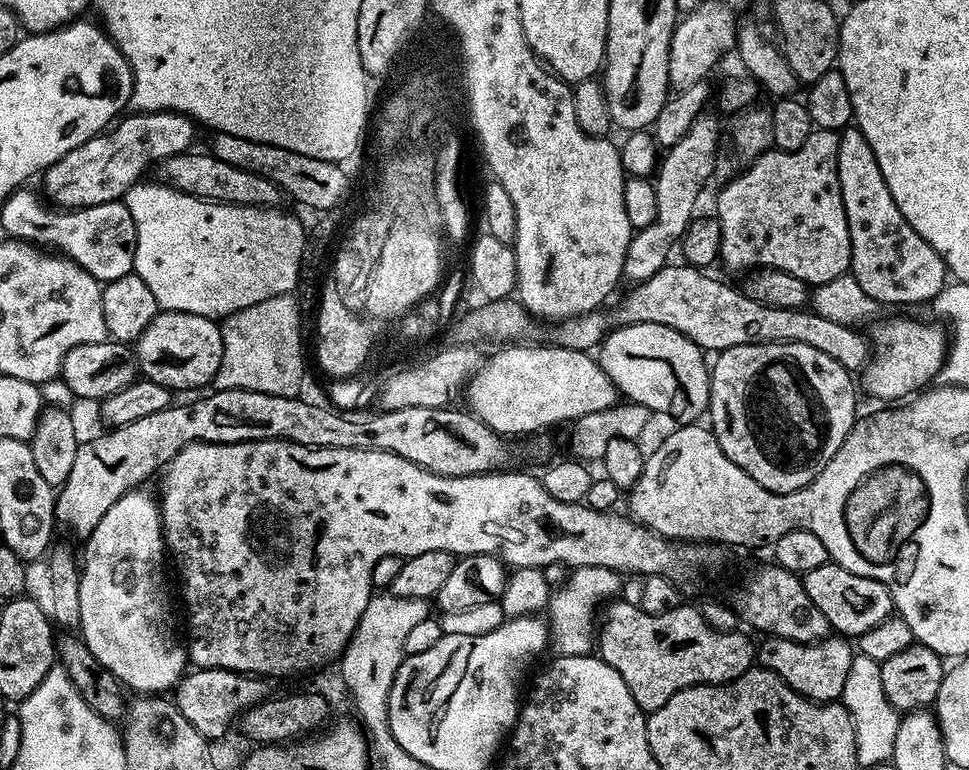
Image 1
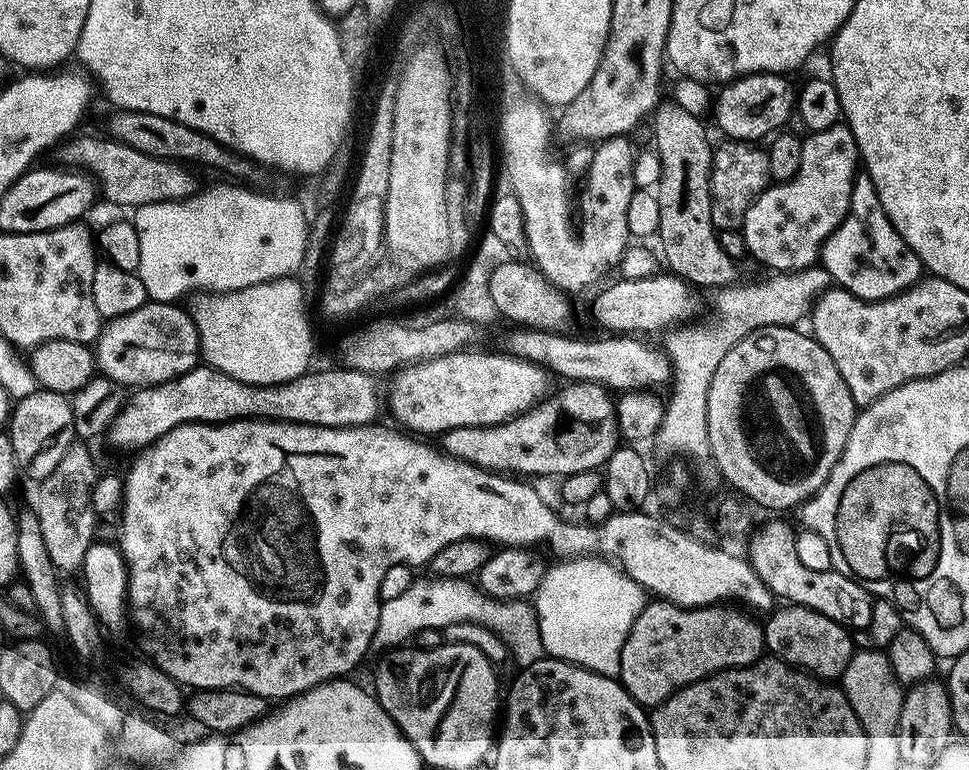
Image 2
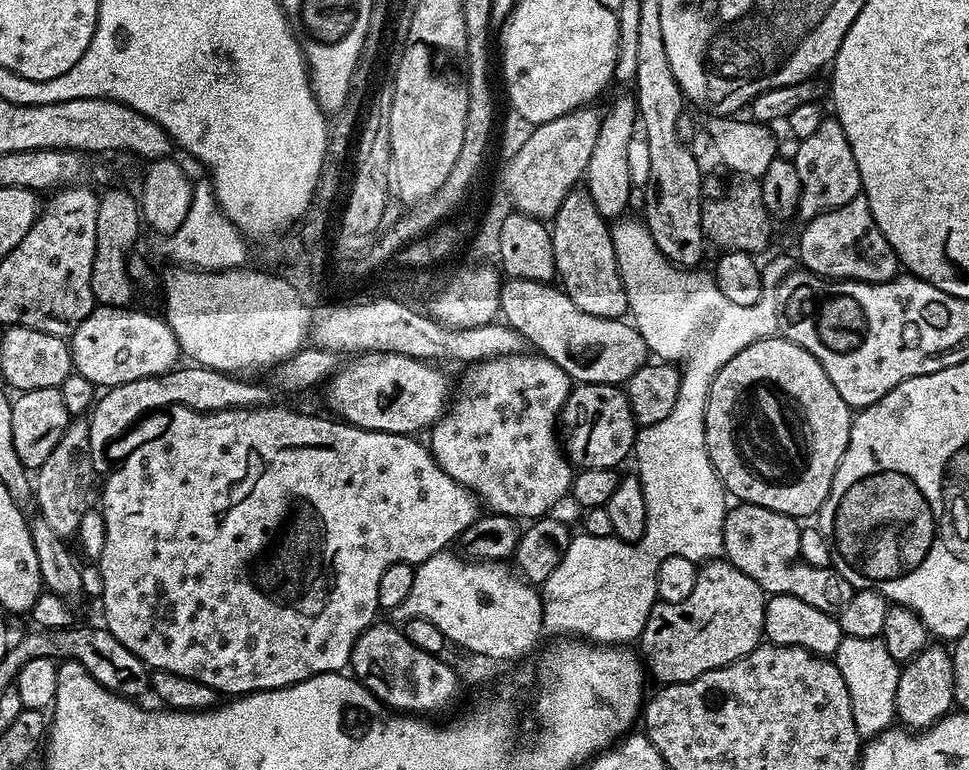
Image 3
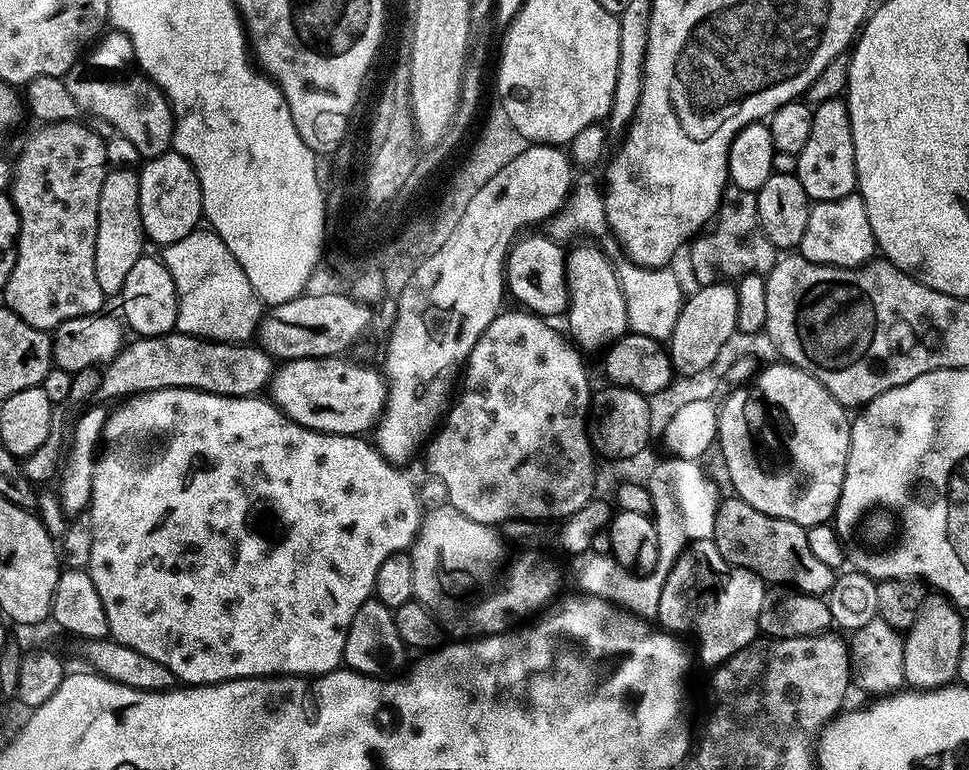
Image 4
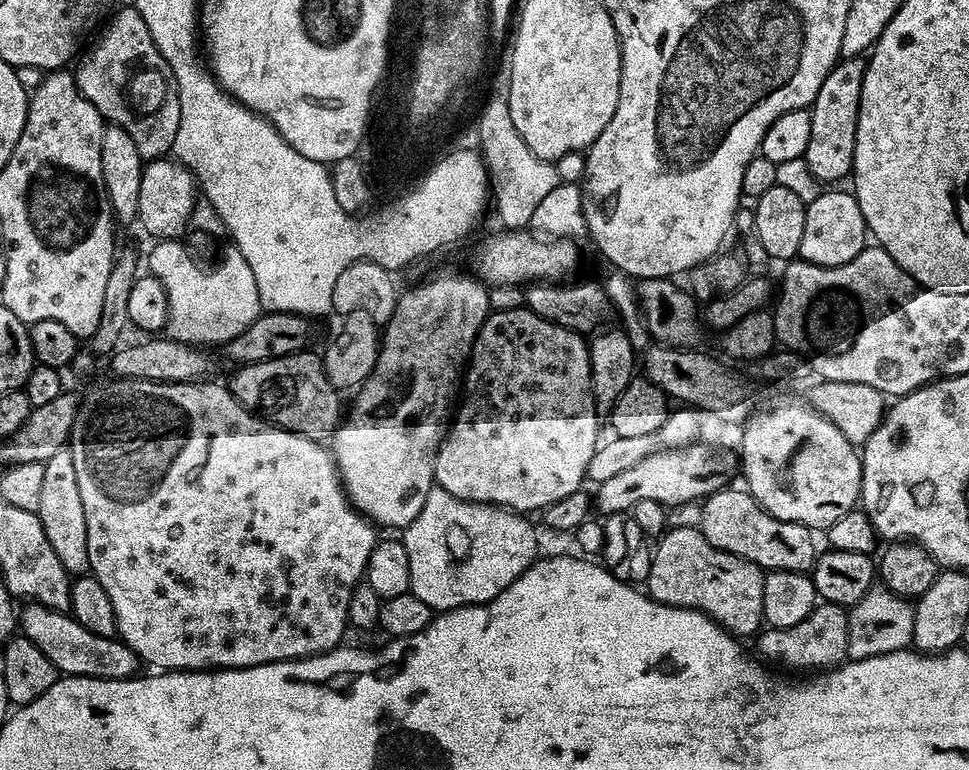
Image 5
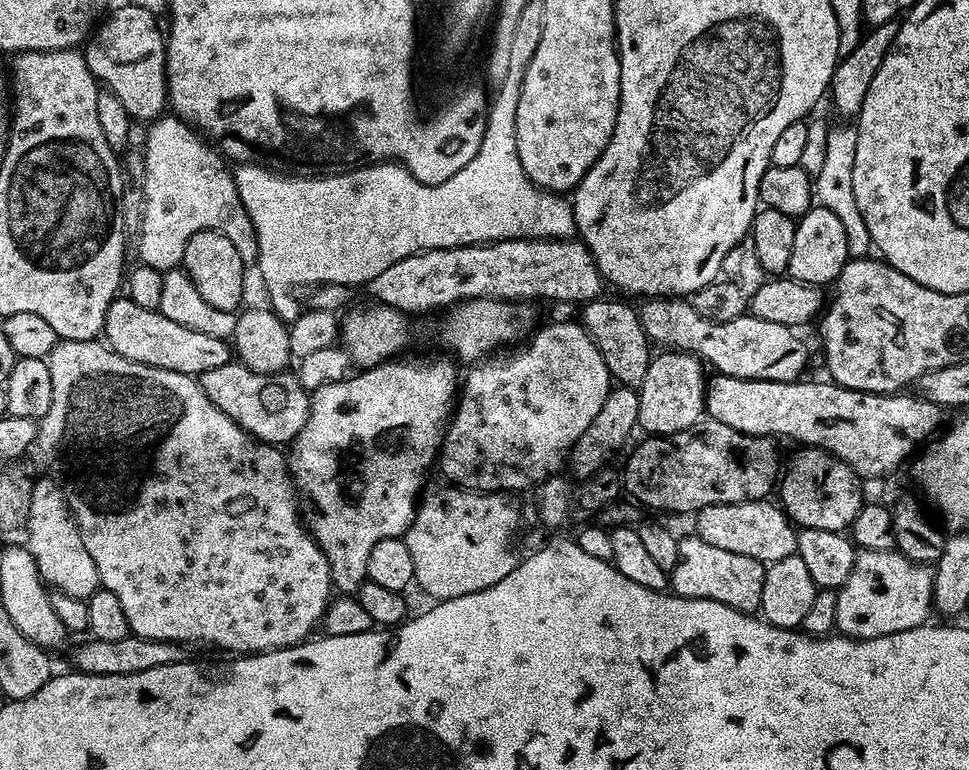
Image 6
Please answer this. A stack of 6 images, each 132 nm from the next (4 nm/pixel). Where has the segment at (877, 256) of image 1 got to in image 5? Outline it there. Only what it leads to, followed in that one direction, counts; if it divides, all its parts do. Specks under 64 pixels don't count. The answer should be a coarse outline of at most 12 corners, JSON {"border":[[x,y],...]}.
{"border":[[851,191],[806,204],[799,259],[842,266],[870,233]]}

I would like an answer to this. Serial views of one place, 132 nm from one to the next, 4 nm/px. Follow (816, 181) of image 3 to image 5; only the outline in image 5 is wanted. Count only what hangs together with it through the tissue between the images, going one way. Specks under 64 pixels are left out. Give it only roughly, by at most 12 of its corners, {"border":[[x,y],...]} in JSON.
{"border":[[837,60],[810,106],[803,159],[828,186],[852,171],[865,67]]}

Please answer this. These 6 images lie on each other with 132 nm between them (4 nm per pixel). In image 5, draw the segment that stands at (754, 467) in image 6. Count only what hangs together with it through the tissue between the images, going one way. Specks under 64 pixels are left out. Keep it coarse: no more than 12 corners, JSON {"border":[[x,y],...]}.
{"border":[[703,442],[652,454],[600,482],[595,511],[679,506],[725,487]]}

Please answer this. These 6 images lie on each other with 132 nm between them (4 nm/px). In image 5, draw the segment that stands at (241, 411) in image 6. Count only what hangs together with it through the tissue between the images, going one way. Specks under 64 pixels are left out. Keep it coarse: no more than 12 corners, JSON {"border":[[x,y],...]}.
{"border":[[308,351],[237,367],[230,391],[269,424],[323,441],[341,393]]}

